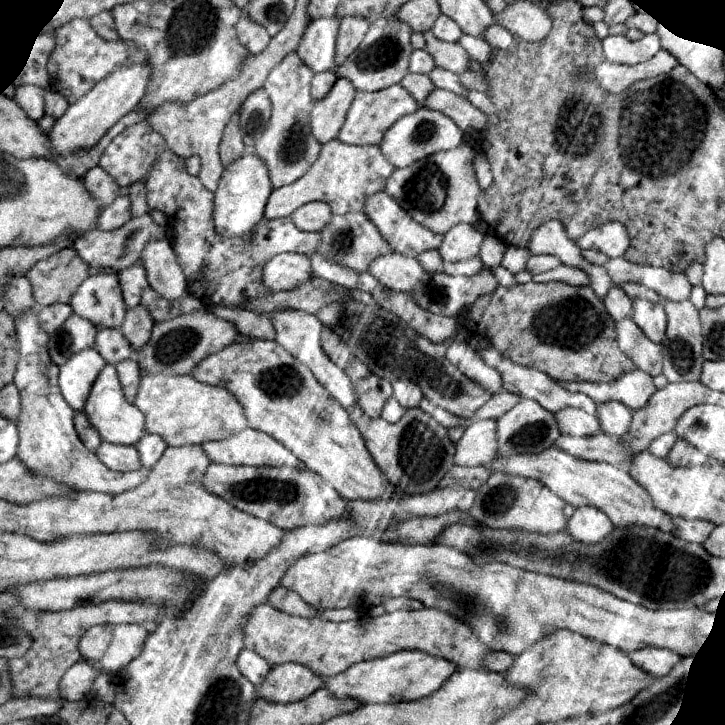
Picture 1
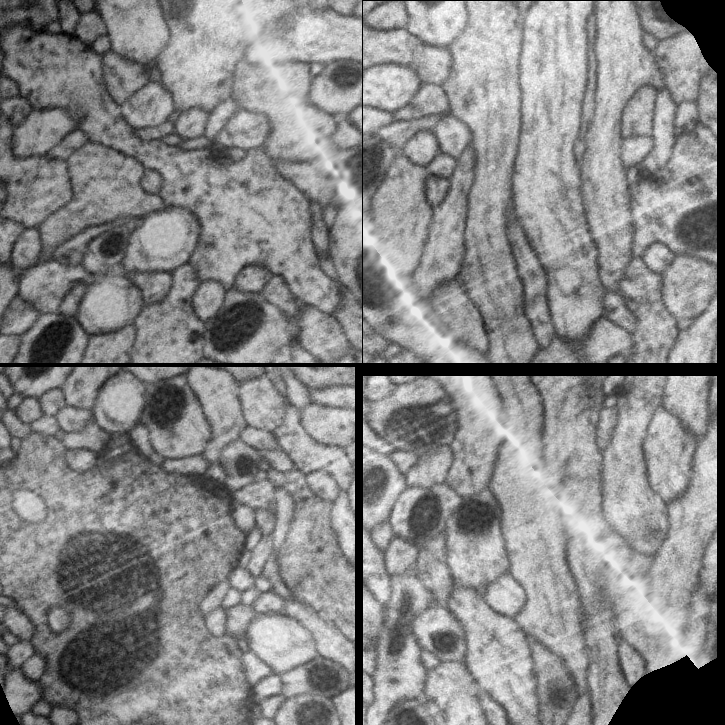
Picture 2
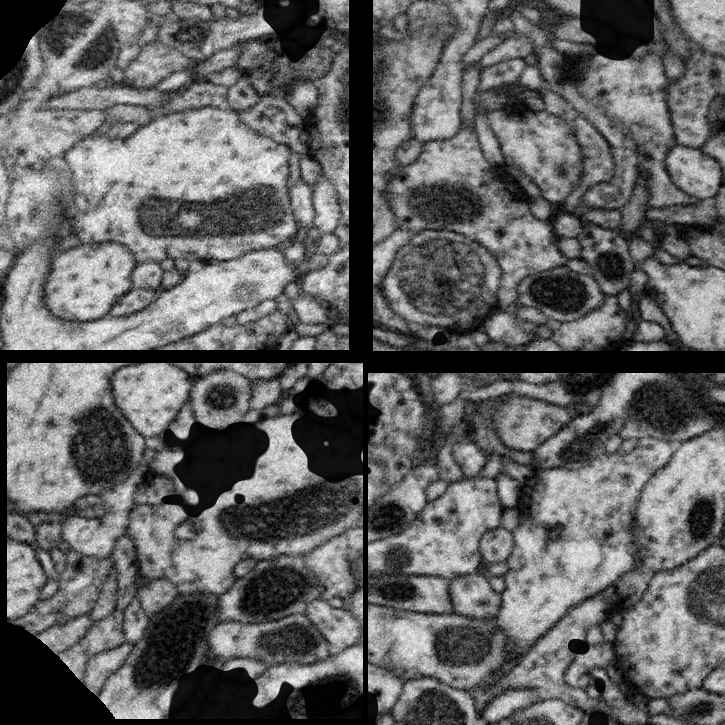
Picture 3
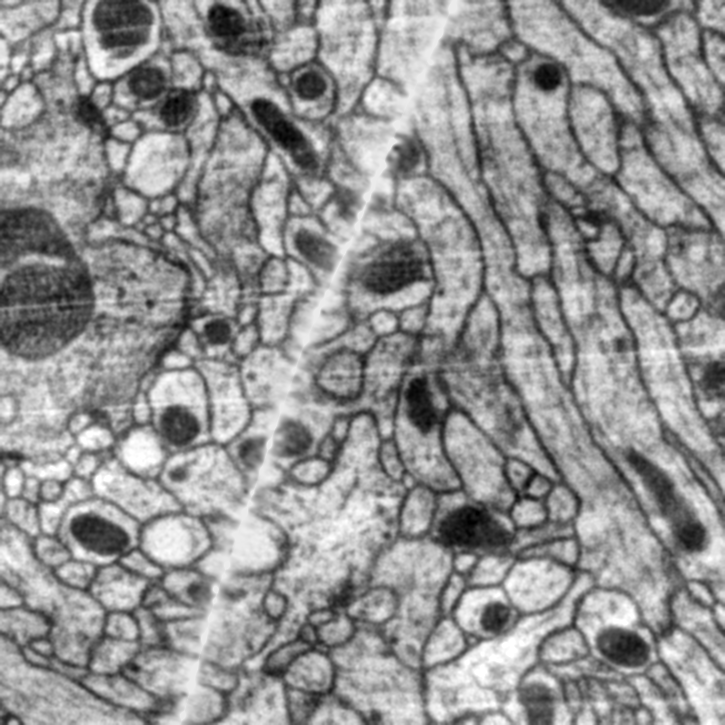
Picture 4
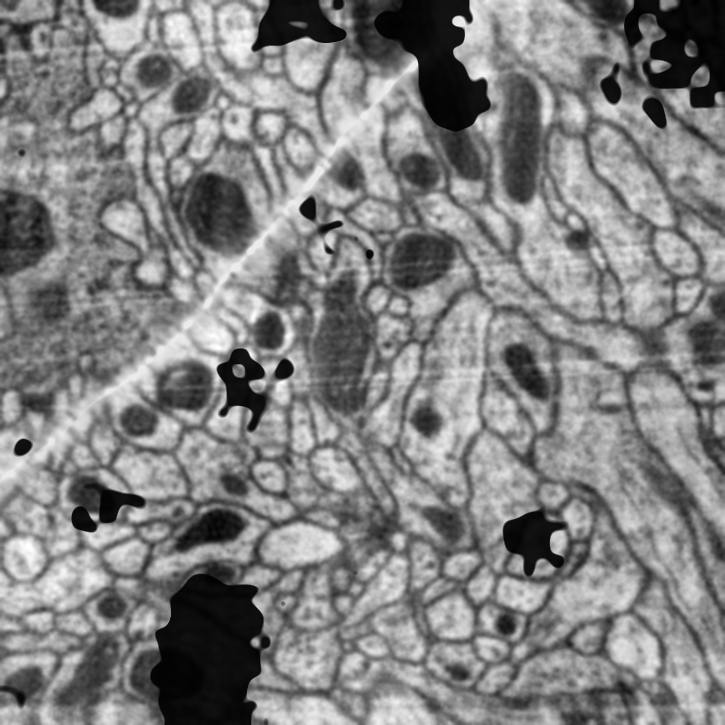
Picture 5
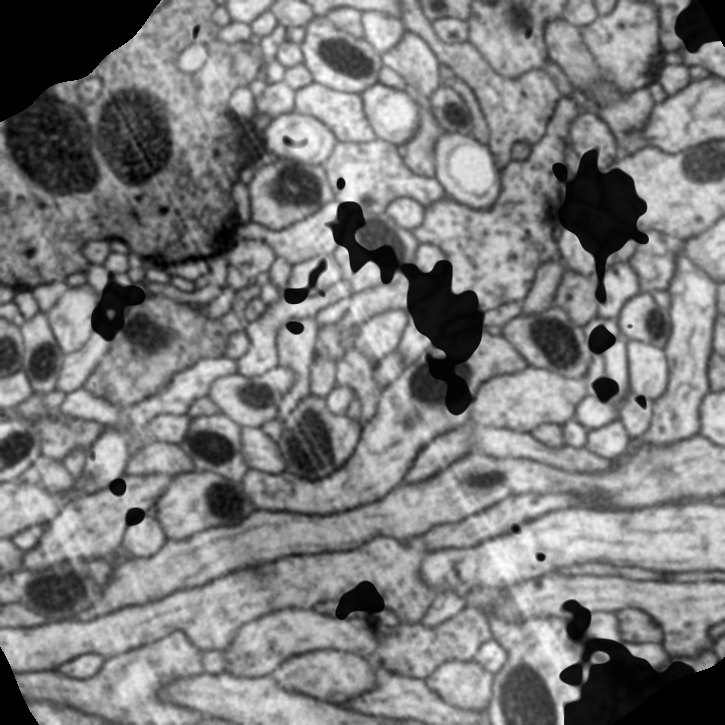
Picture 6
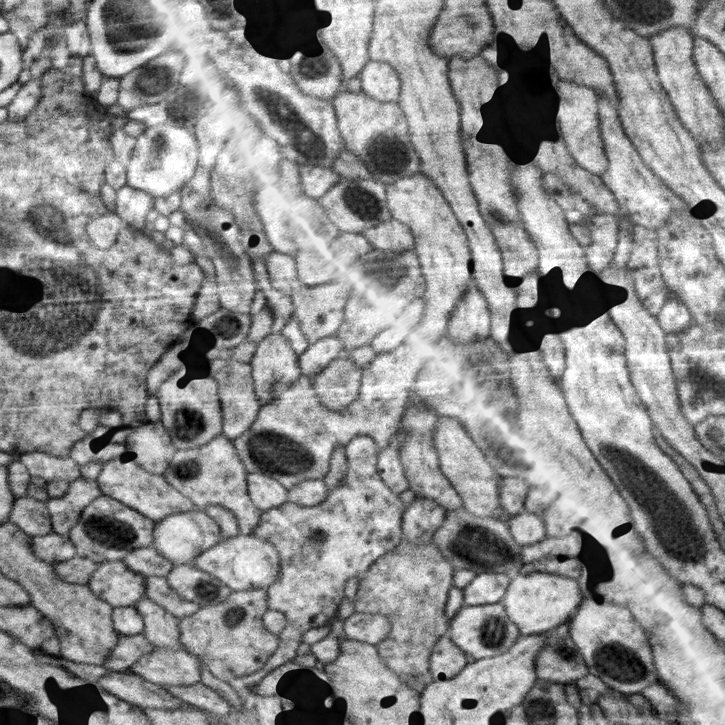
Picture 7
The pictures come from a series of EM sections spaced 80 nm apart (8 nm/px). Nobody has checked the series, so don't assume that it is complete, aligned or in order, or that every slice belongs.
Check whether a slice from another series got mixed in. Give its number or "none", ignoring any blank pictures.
3

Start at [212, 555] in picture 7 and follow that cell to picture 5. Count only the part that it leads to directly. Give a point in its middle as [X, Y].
[298, 544]

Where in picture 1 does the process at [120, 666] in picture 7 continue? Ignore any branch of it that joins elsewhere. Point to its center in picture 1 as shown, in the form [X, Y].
[270, 9]

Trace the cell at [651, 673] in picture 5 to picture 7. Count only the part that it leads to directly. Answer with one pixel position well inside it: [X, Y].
[615, 649]

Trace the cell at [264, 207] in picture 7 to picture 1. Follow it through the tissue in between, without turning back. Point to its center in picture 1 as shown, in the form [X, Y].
[525, 383]

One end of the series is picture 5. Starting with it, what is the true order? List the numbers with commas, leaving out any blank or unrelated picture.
5, 1, 6, 2, 4, 7

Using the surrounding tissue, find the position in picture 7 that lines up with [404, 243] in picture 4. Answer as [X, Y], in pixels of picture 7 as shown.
[395, 248]

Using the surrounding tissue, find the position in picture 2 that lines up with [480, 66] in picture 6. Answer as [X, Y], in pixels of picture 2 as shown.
[66, 217]

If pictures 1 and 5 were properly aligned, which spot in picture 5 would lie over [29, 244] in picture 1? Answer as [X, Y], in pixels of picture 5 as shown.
[436, 705]

